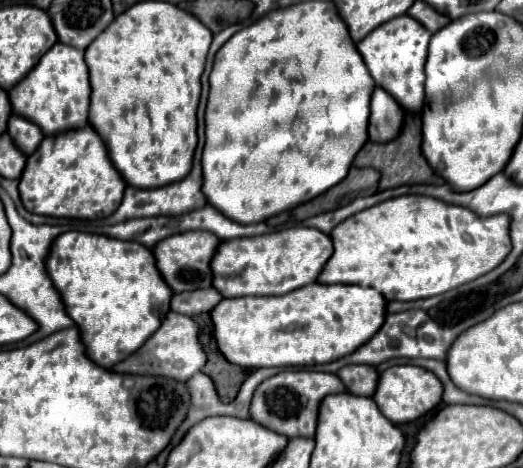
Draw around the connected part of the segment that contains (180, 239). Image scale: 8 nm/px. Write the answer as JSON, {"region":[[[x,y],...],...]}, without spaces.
{"region":[[[192,231],[192,233],[176,233],[172,237],[166,237],[164,241],[160,241],[154,247],[154,257],[156,257],[156,265],[162,273],[162,277],[166,279],[166,283],[170,285],[170,289],[174,293],[182,293],[182,291],[194,291],[194,289],[204,289],[212,285],[212,269],[210,269],[210,261],[216,253],[220,245],[218,237],[212,237],[212,233],[200,233],[200,231]]]}

